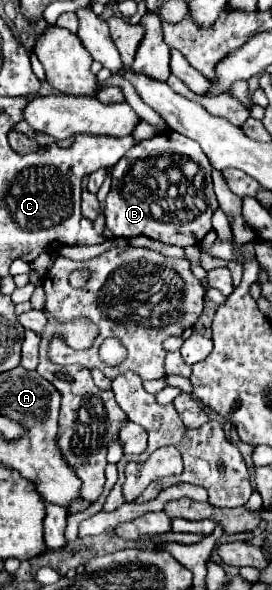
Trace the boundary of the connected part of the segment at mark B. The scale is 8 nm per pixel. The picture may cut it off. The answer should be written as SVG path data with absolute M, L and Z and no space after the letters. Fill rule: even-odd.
M173 131L143 143L145 147L137 145L137 155L121 157L113 169L113 185L105 199L107 227L117 237L145 235L149 239L179 247L199 245L201 239L209 233L211 215L217 209L209 159L195 141ZM161 157L185 157L185 163L193 161L197 165L197 175L191 177L191 181L185 177L185 183L177 183L175 173L179 171L163 165Z

